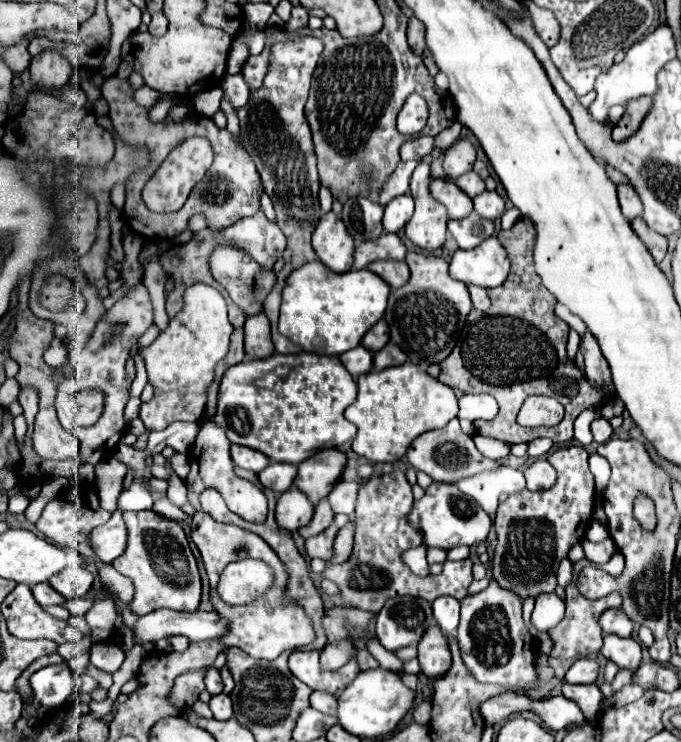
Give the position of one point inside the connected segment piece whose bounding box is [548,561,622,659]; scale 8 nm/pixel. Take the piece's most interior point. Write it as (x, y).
(579, 634)

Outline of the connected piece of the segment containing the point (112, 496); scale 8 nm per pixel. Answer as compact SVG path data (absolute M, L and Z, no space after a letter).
M116 457L102 459L96 465L96 485L98 485L100 505L110 513L116 509L116 499L122 493L124 475L126 469L124 465L120 465L120 461L116 461Z

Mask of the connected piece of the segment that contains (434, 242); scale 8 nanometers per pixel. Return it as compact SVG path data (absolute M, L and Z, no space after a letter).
M420 163L410 181L410 195L416 203L416 211L412 219L406 223L404 231L406 237L420 249L424 251L436 251L444 245L446 241L446 223L448 223L448 213L446 209L432 199L430 195L430 167L428 163Z

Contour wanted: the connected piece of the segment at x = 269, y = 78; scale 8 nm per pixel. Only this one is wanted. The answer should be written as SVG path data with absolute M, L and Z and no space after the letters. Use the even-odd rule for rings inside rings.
M297 36L294 40L275 43L272 63L262 87L252 91L250 101L236 113L240 119L240 139L262 177L264 191L274 203L278 227L288 239L294 267L316 261L310 235L322 217L318 205L320 181L316 173L316 155L312 149L310 127L304 117L304 105L323 48L322 41L312 36Z

